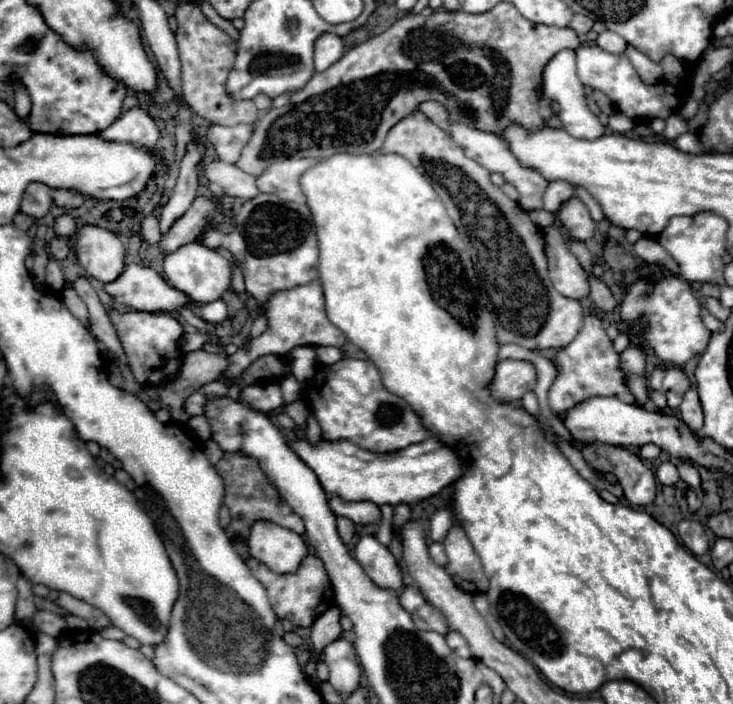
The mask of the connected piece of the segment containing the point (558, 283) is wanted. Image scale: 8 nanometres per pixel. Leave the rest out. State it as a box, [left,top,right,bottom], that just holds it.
[545,224,589,300]

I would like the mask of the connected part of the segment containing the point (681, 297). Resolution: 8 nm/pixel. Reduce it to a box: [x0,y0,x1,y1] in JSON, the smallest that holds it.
[621,276,711,366]

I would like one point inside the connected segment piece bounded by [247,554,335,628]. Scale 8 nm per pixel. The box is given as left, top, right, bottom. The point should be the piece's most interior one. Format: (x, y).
(301, 597)

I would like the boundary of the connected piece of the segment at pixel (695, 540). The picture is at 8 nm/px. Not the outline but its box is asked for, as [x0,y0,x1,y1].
[679,520,709,556]

